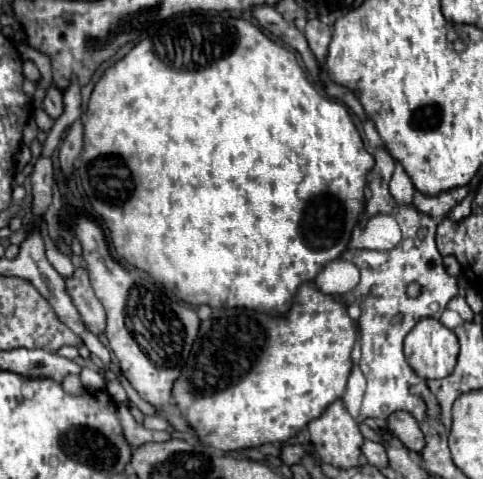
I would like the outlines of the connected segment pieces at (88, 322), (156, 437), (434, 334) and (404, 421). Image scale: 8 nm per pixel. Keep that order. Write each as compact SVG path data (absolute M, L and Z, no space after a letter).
M77 267L73 277L65 277L65 289L71 295L71 301L77 307L85 327L97 337L103 335L105 333L105 309L93 293L87 269Z
M125 405L117 407L117 415L119 415L121 427L123 427L123 435L131 447L139 447L139 445L149 443L149 441L167 441L169 439L167 431L151 431L151 429L145 429L143 425L139 425L131 417L131 413L127 411Z
M425 317L405 337L403 351L409 367L421 379L443 379L457 363L459 341L437 319Z
M399 411L393 413L387 419L387 429L401 439L401 443L409 449L409 451L419 451L423 449L423 433L415 421L415 417L411 417L407 411Z

